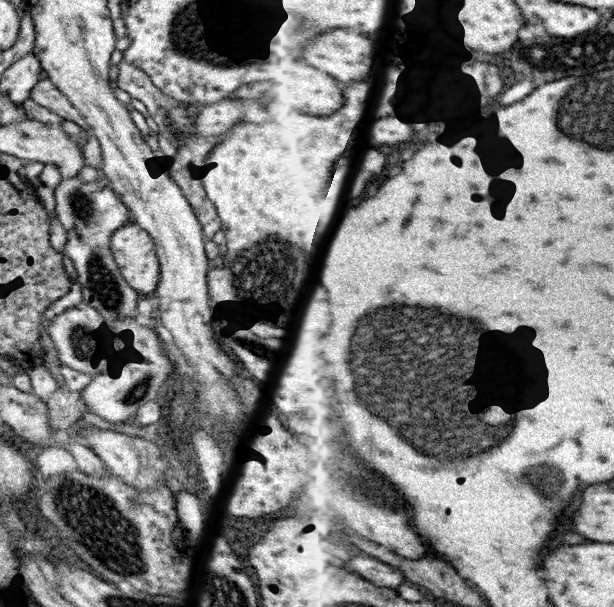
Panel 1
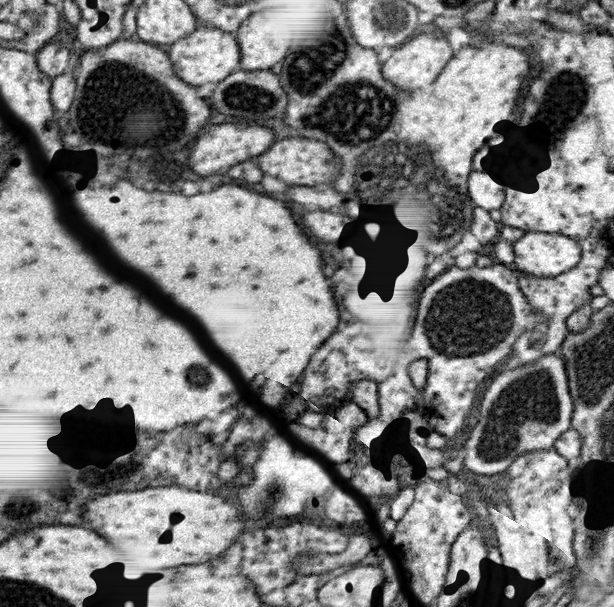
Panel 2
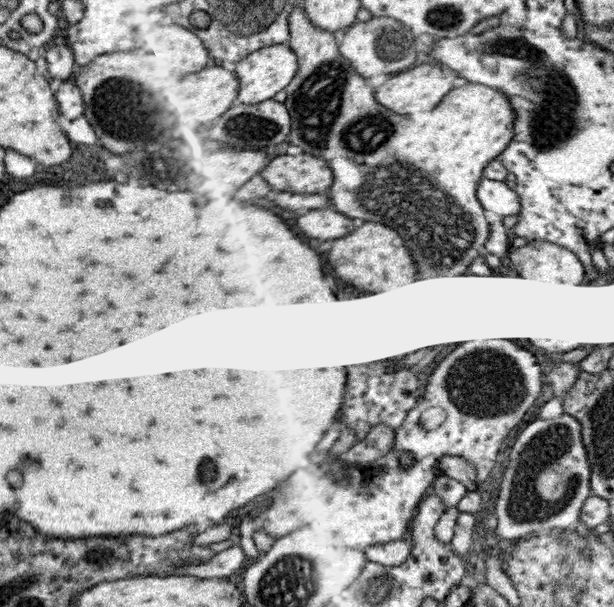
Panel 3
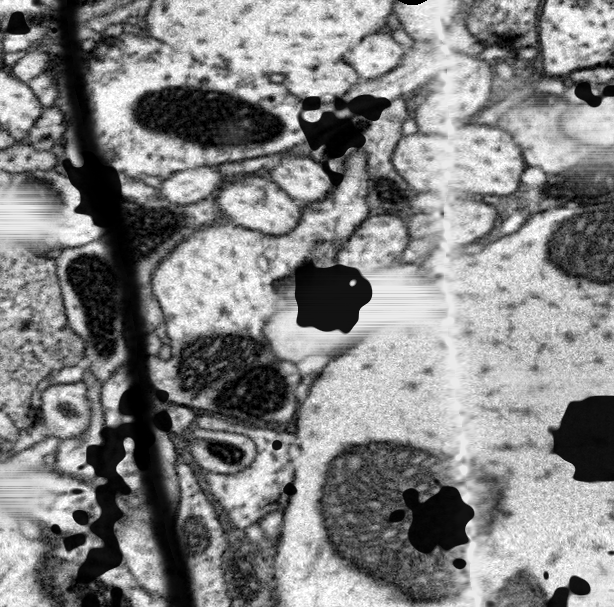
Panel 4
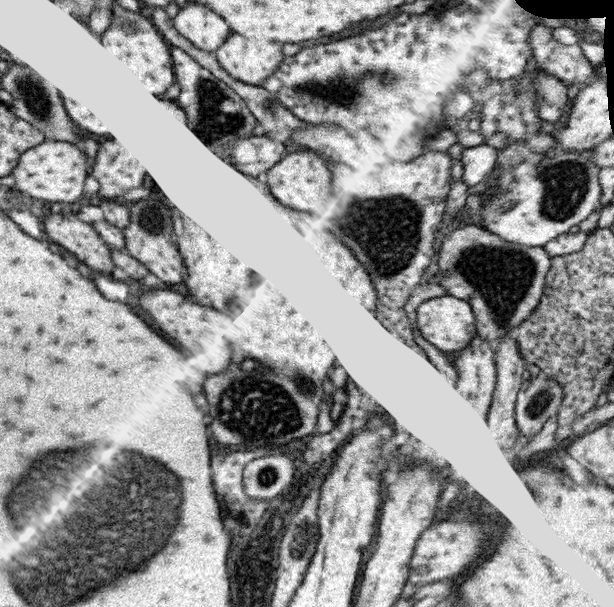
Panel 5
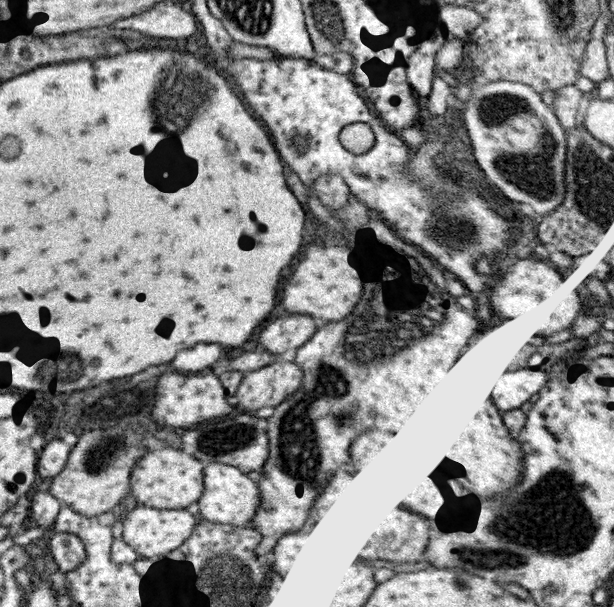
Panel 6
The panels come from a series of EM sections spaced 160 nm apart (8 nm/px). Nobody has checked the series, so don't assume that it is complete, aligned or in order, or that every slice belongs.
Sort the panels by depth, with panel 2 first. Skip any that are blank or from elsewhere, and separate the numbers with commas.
2, 3, 6, 1, 4, 5

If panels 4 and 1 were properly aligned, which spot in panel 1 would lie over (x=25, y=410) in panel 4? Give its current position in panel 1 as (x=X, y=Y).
(x=33, y=340)

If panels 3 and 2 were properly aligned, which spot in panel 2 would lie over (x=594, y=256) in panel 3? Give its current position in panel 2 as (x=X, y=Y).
(x=582, y=246)

